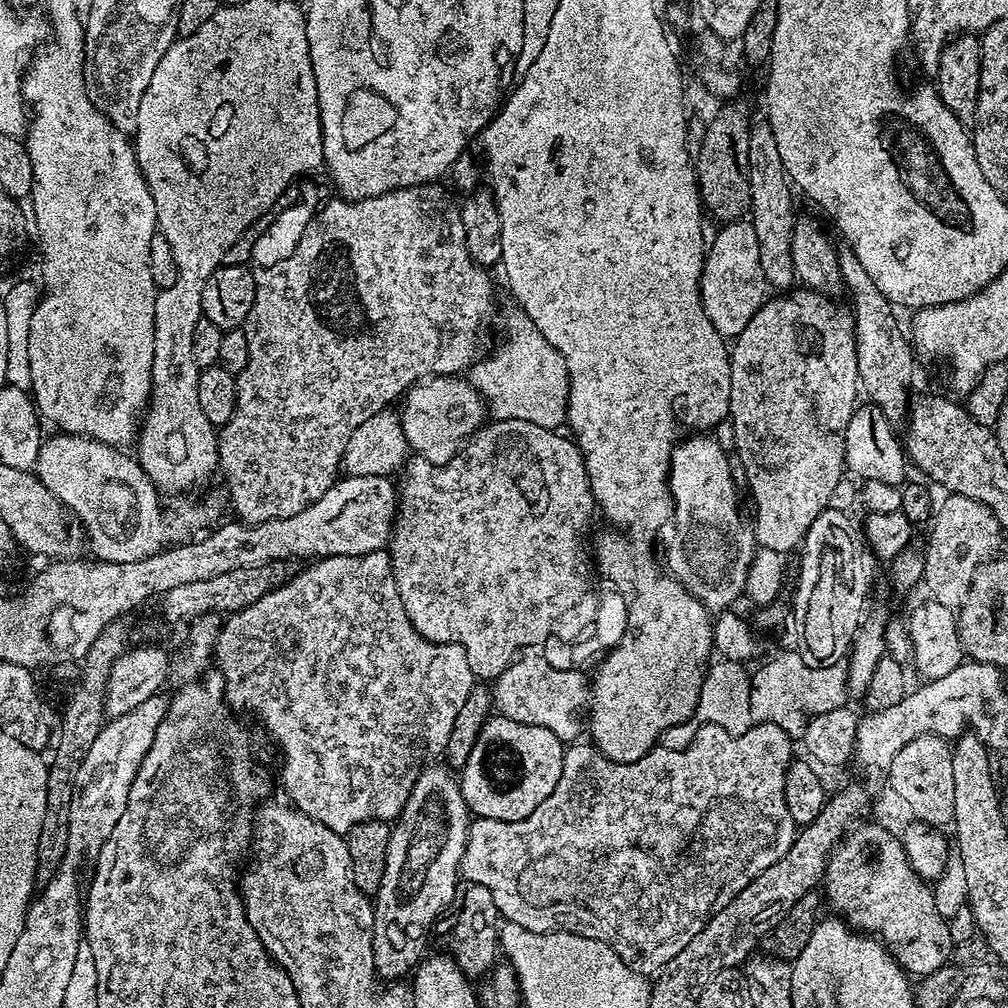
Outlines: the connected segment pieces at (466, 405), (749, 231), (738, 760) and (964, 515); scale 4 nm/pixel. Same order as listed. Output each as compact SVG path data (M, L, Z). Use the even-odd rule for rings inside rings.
M459 375L431 377L427 382L409 388L403 403L404 409L399 409L398 415L408 439L408 447L431 464L450 463L470 437L486 423L484 397L473 386L471 379Z
M751 219L730 220L717 227L715 236L707 245L704 268L700 271L700 301L706 318L714 322L714 330L725 338L742 334L746 322L750 322L750 318L754 318L756 311L764 305L768 291L768 283L762 274L758 234L754 234Z
M701 723L699 727L697 727L696 736L692 740L692 743L687 744L684 748L665 748L663 746L657 746L651 748L642 758L638 758L638 762L626 762L625 764L622 762L614 762L610 758L606 758L600 753L600 749L591 742L585 742L585 744L580 743L581 742L572 742L565 747L562 778L558 778L558 786L554 786L550 798L546 798L546 802L542 802L542 806L538 810L534 810L534 814L530 814L525 820L476 818L469 823L466 850L462 854L462 862L460 863L460 876L463 877L467 883L484 886L486 890L490 890L490 894L494 894L494 906L498 906L498 910L507 923L522 926L525 932L569 932L575 936L581 936L582 938L594 938L598 942L609 944L618 954L618 958L622 958L622 962L626 962L626 966L630 970L634 970L640 976L648 978L653 974L659 973L661 970L667 969L675 956L682 954L682 950L686 950L686 946L690 946L690 942L706 927L710 922L710 918L714 914L718 914L718 910L722 910L722 906L726 906L754 878L758 878L758 874L762 874L762 870L766 870L766 866L774 866L774 862L778 862L778 858L782 858L782 854L786 854L786 850L790 850L790 846L796 841L798 825L794 822L794 818L790 818L790 810L786 810L786 794L784 793L784 787L786 786L786 770L794 759L794 753L792 753L792 744L794 744L794 740L793 737L789 736L786 730L782 730L773 724L753 723L752 727L748 728L746 731L733 734L717 724Z
M951 494L945 495L943 498L945 500L941 502L940 509L938 507L935 509L930 520L932 529L928 532L928 546L924 546L922 550L924 554L924 579L922 584L923 587L928 587L927 595L931 599L937 600L938 603L947 608L959 610L963 607L972 590L972 583L978 566L982 566L999 553L996 551L1000 548L1002 529L998 518L994 518L994 514L986 506L982 506L982 502L974 502L974 498Z

